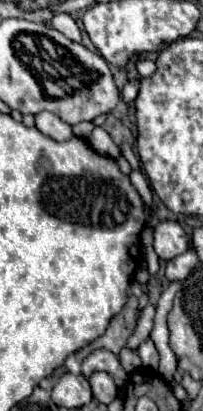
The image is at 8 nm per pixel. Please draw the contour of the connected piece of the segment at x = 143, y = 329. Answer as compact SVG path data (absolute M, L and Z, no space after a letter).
M147 305L147 307L141 311L141 315L139 315L137 329L135 329L135 333L129 337L127 347L137 349L143 341L147 341L147 339L149 339L151 329L153 329L153 317L155 317L155 307L153 307L153 305Z

